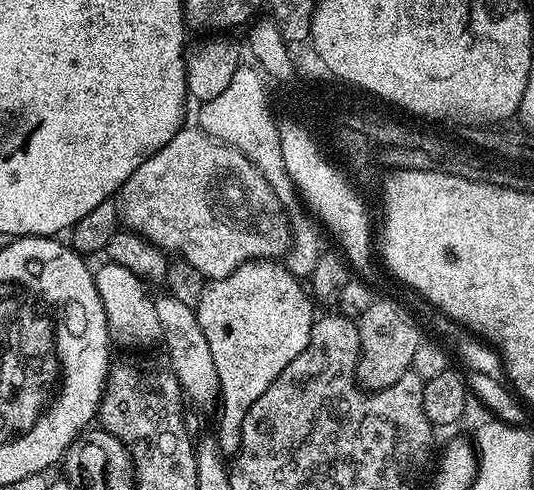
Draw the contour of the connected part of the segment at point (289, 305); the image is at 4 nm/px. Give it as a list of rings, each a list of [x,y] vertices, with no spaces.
[[[258,260],[244,262],[238,270],[231,272],[231,276],[212,279],[201,294],[195,308],[197,323],[199,328],[203,328],[203,336],[207,336],[207,348],[211,348],[211,356],[215,360],[219,406],[222,406],[221,423],[217,426],[215,437],[226,459],[237,457],[243,420],[251,404],[255,404],[255,400],[271,388],[279,372],[283,372],[283,368],[287,368],[287,364],[291,364],[291,360],[295,360],[295,356],[299,356],[311,340],[311,328],[315,321],[314,303],[306,287],[304,290],[301,286],[304,286],[302,279],[296,278],[285,264],[277,260]]]

